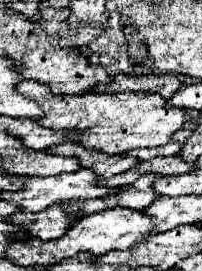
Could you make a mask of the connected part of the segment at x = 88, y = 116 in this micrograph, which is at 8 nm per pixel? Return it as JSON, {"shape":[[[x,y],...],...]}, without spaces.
{"shape":[[[20,80],[16,86],[18,94],[40,104],[44,116],[36,122],[52,130],[72,130],[70,142],[76,142],[88,150],[98,150],[106,154],[126,154],[134,148],[154,148],[166,144],[174,132],[186,124],[186,112],[180,108],[166,106],[158,94],[144,92],[122,92],[122,94],[98,94],[88,92],[82,96],[54,96],[48,86]]]}

